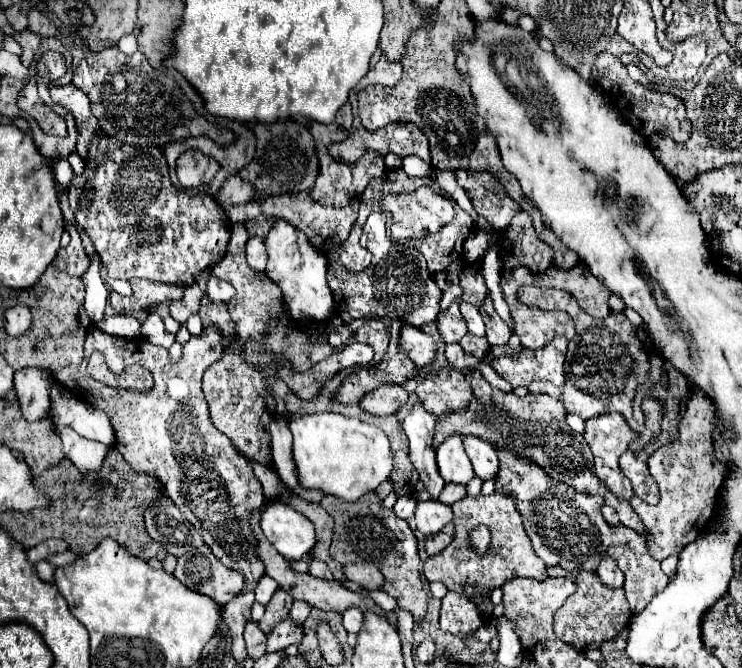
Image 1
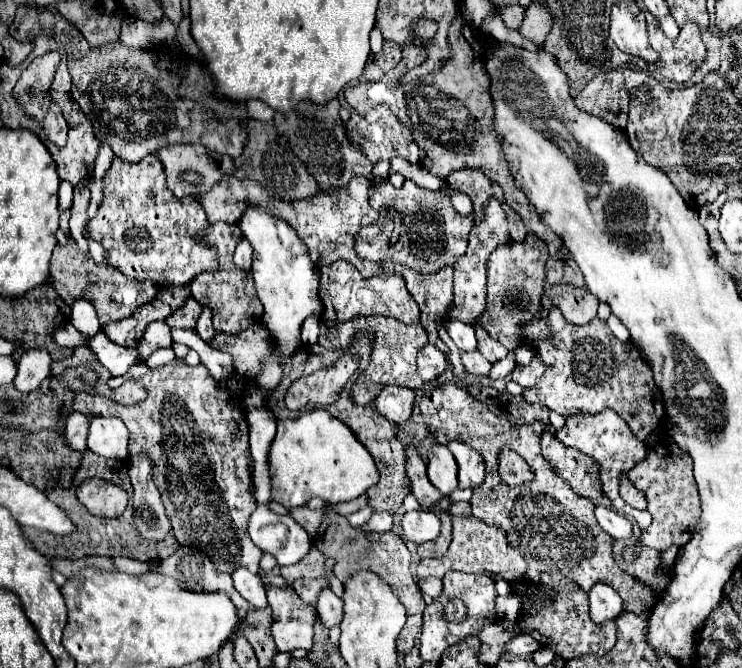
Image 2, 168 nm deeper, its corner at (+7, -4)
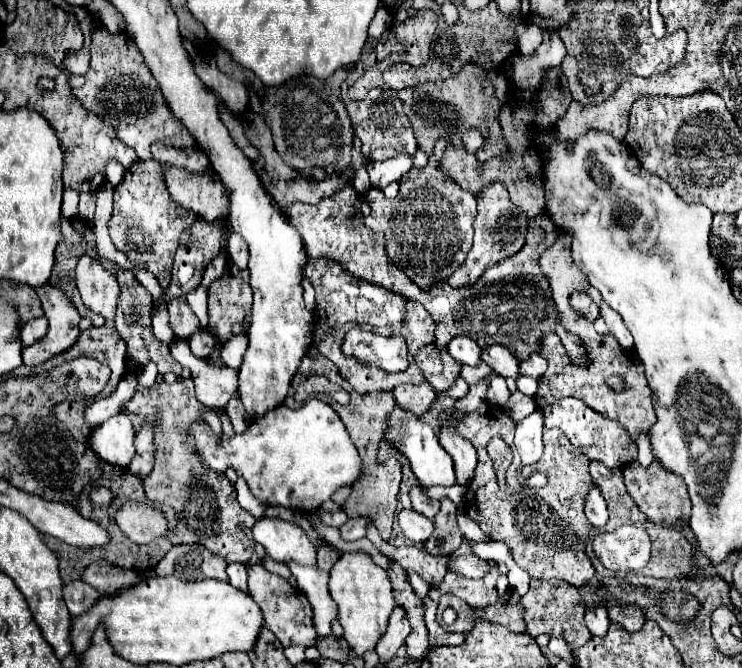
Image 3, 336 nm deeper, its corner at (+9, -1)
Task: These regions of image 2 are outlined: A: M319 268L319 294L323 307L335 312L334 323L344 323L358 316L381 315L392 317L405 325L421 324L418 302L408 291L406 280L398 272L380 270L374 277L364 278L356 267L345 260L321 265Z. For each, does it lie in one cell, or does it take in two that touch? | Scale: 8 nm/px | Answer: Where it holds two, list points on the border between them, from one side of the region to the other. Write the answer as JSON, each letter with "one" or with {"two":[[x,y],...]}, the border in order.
{"A":"one"}

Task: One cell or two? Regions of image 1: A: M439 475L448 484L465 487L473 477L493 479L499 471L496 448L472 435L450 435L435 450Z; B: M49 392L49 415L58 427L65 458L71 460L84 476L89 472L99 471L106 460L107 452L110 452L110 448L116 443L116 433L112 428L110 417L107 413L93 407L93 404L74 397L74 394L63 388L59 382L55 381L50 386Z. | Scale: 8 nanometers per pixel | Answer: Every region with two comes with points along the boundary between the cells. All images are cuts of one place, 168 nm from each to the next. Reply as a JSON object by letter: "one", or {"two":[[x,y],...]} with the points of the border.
{"A":{"two":[[462,436],[462,446],[471,463],[474,476]]},"B":{"two":[[58,427],[60,425],[69,425],[86,438],[103,442],[110,447]]}}

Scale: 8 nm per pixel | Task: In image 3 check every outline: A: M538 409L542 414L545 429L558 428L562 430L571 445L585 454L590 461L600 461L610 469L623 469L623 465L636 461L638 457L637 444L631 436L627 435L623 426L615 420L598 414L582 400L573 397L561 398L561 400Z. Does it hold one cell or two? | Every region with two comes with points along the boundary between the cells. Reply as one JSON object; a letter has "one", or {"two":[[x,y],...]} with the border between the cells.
{"A":"one"}

